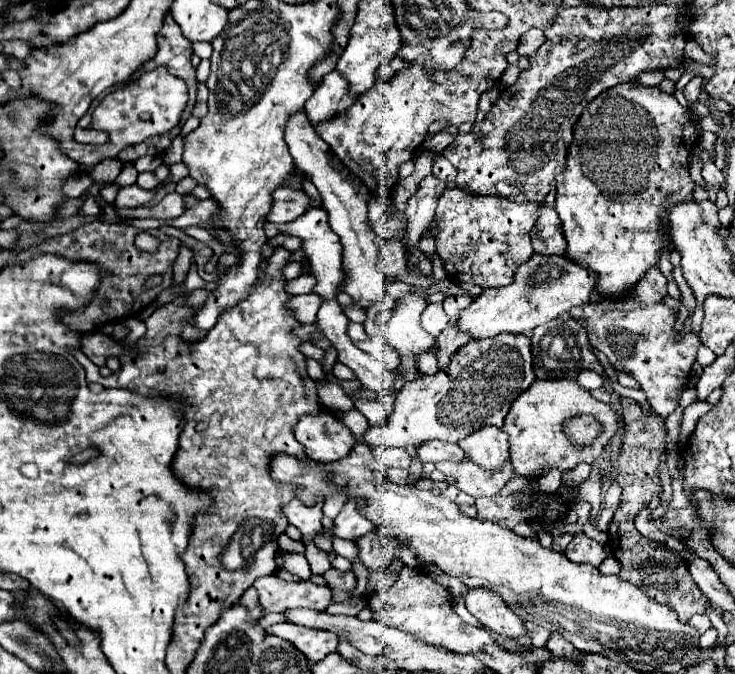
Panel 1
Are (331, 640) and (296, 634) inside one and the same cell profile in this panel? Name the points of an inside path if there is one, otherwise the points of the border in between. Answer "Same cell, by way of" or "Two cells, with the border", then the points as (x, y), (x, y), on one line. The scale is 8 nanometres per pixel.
Same cell, by way of (331, 638), (322, 637)

